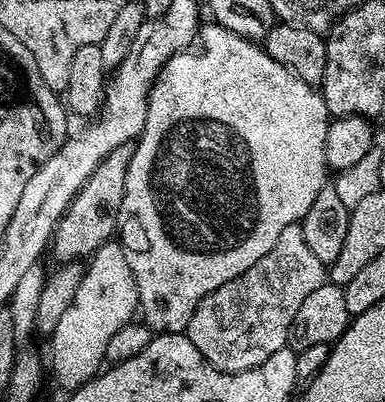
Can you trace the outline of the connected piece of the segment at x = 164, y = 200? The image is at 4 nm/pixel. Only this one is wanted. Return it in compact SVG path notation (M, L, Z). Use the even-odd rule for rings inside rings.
M205 22L198 32L198 46L195 49L179 51L177 55L170 57L148 97L146 125L132 148L130 169L126 173L126 193L122 197L122 209L116 222L118 242L124 248L126 261L130 261L130 269L134 269L143 322L147 323L153 332L187 332L190 317L194 317L198 305L208 294L262 261L262 257L266 257L266 253L274 249L278 237L282 237L282 229L286 229L286 225L301 222L318 197L319 191L326 186L327 179L324 178L330 175L326 161L326 129L329 122L330 116L324 96L313 84L302 81L302 77L298 77L274 57L270 57L259 42L234 33L220 23Z

